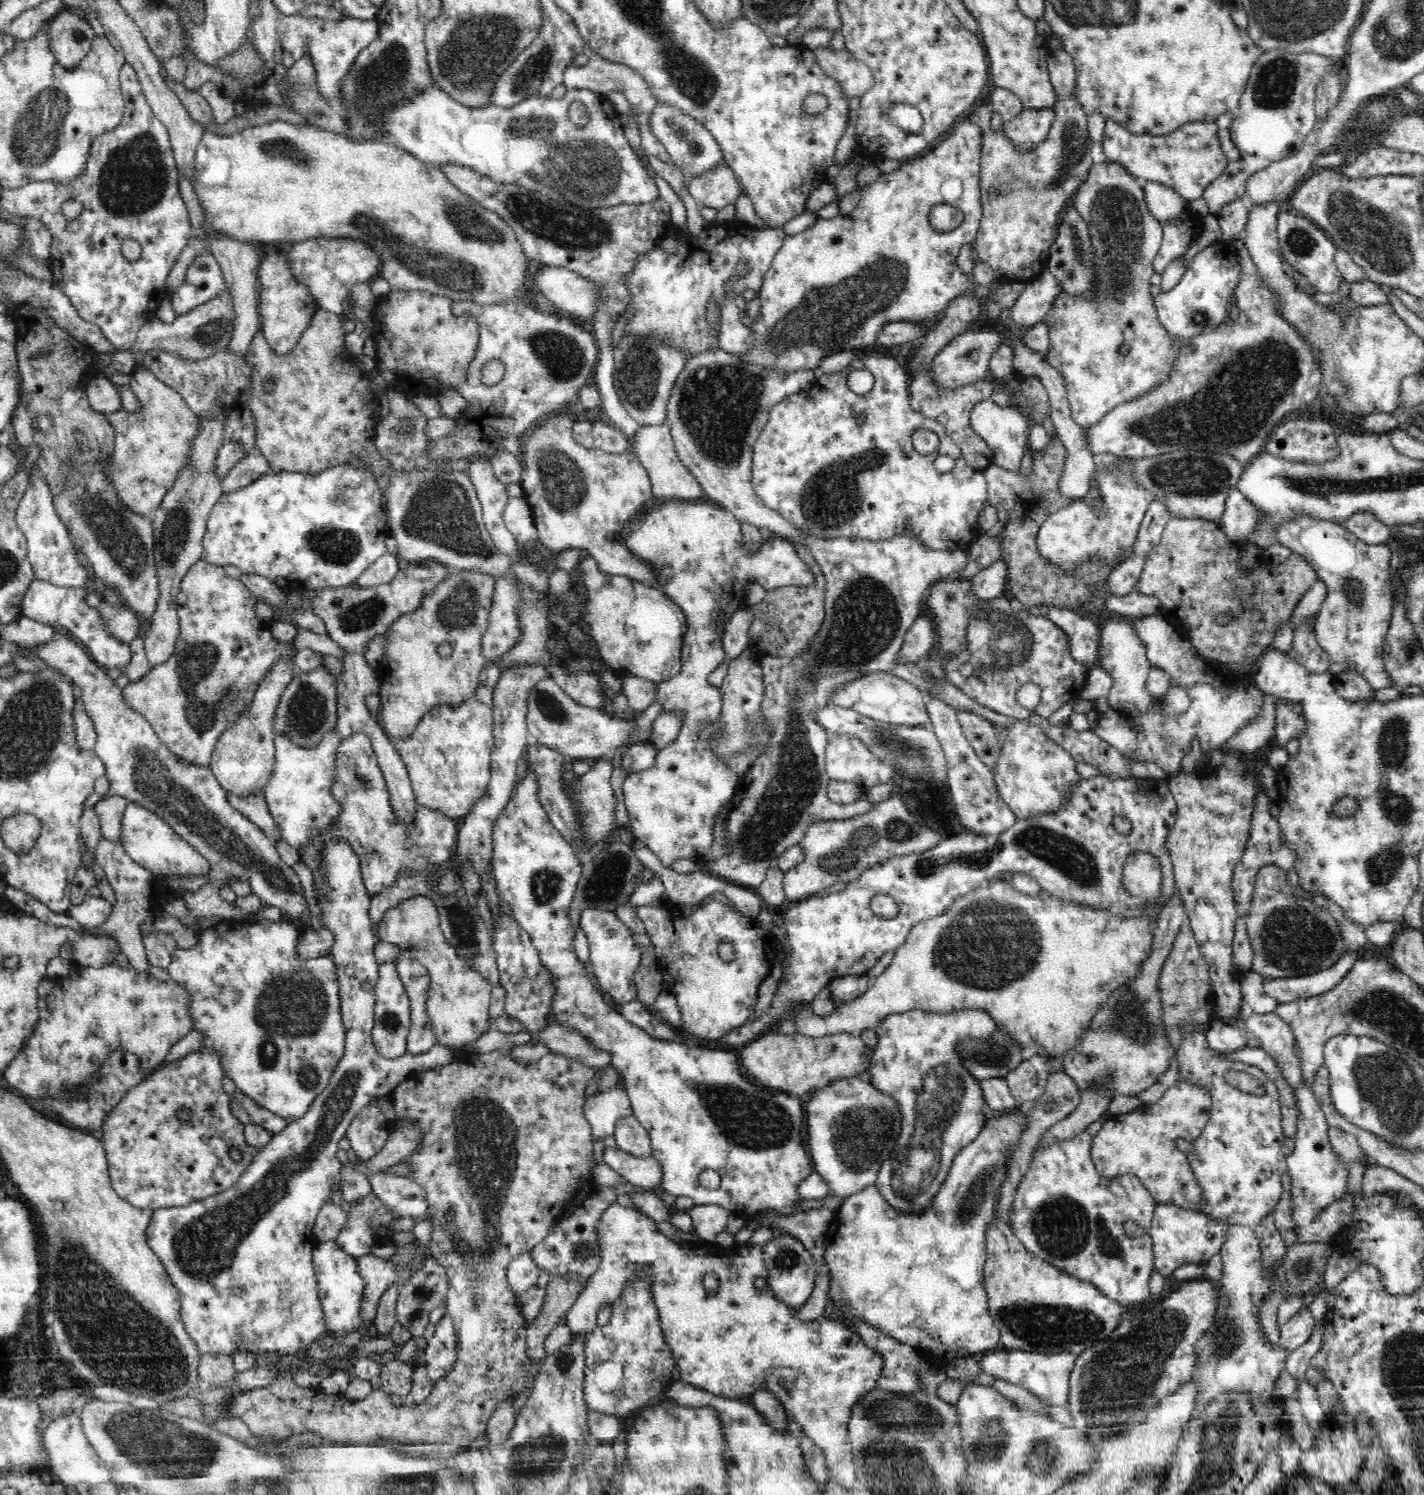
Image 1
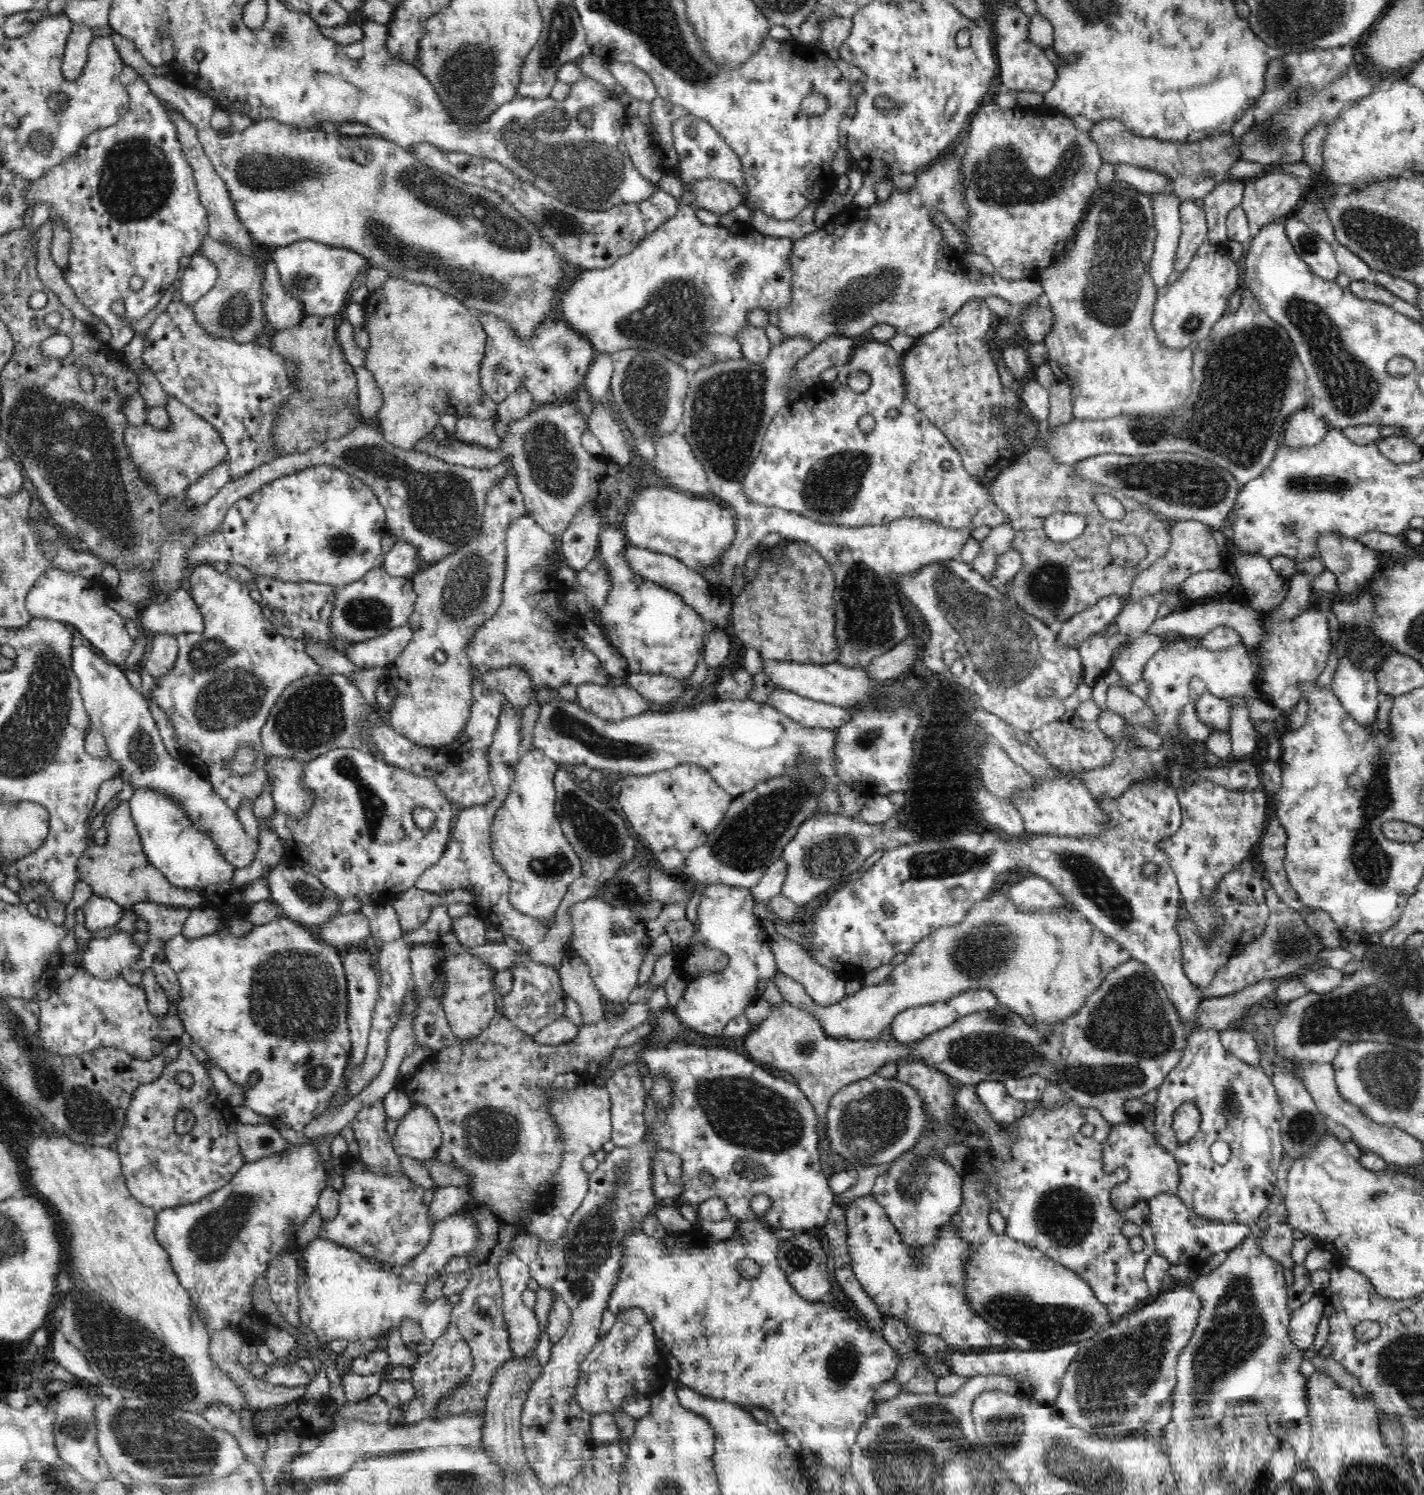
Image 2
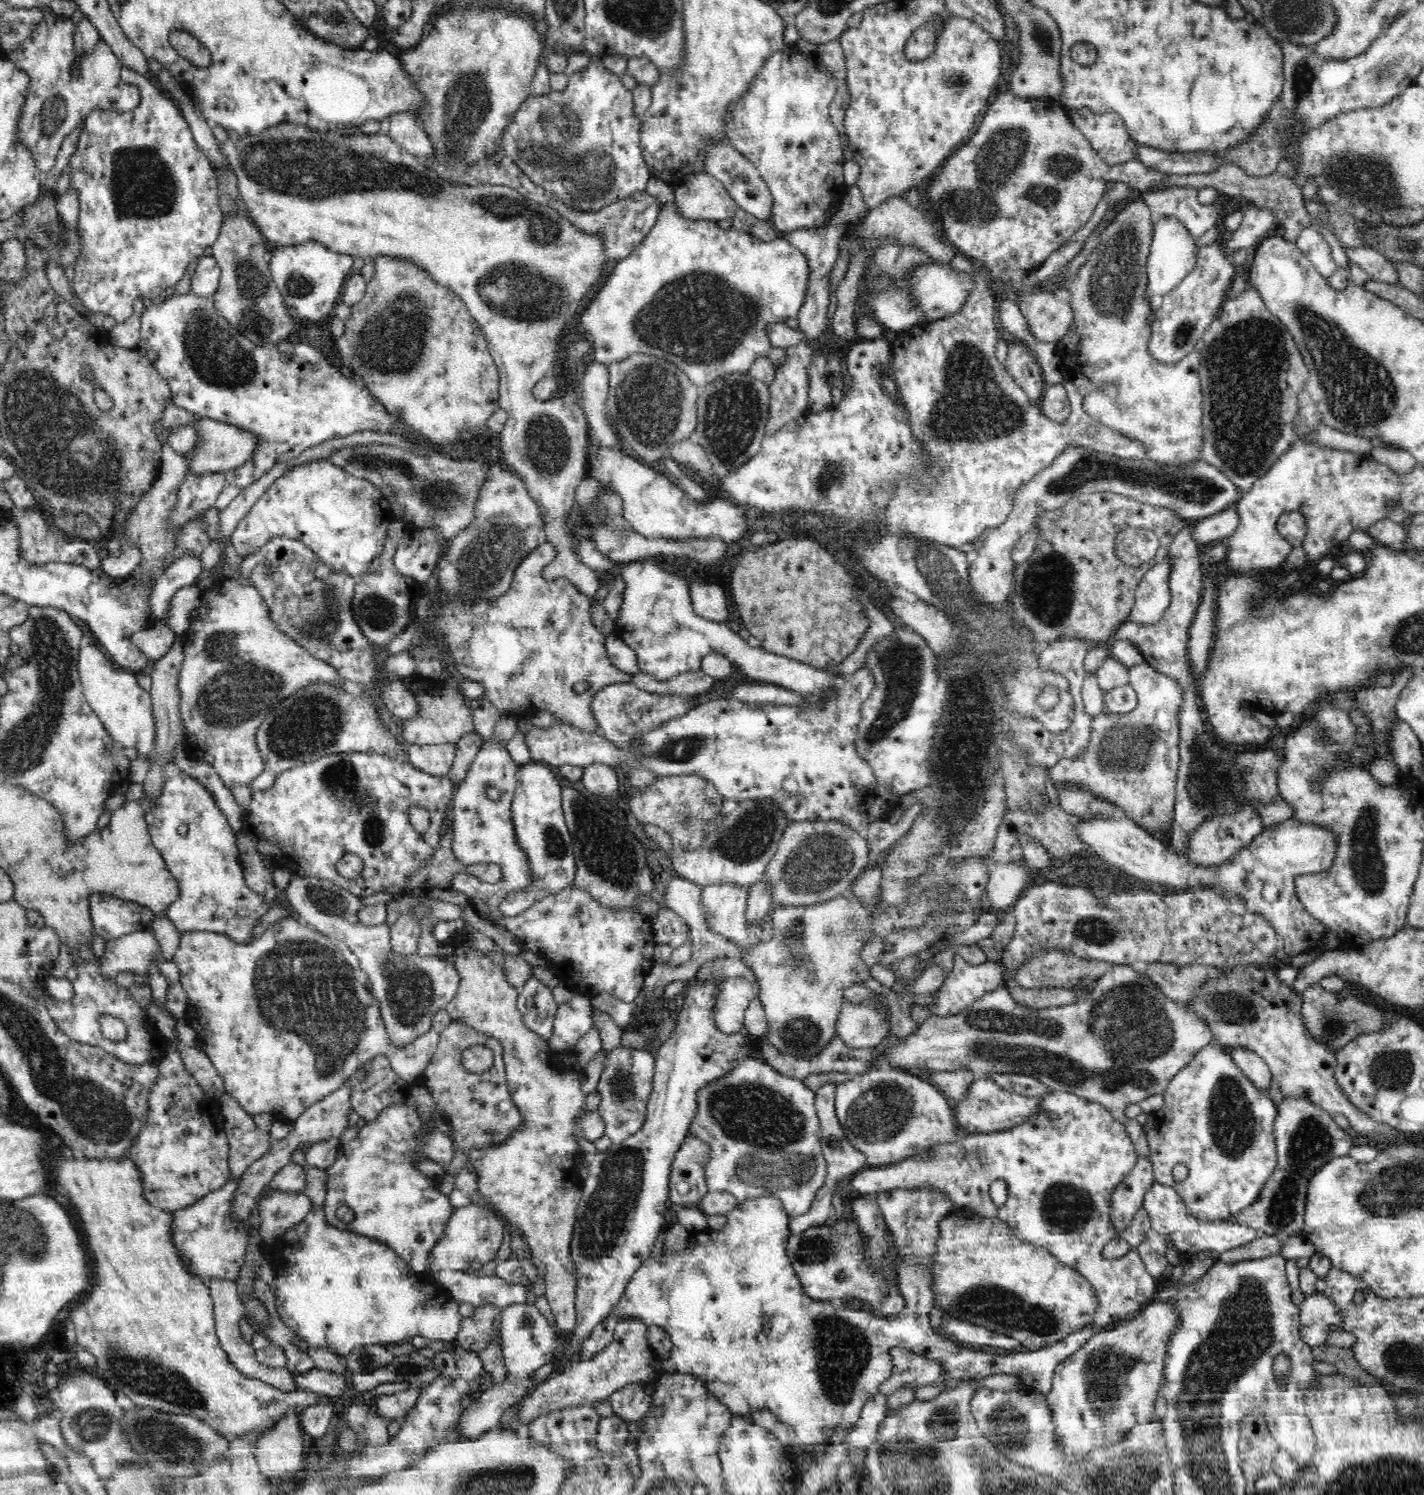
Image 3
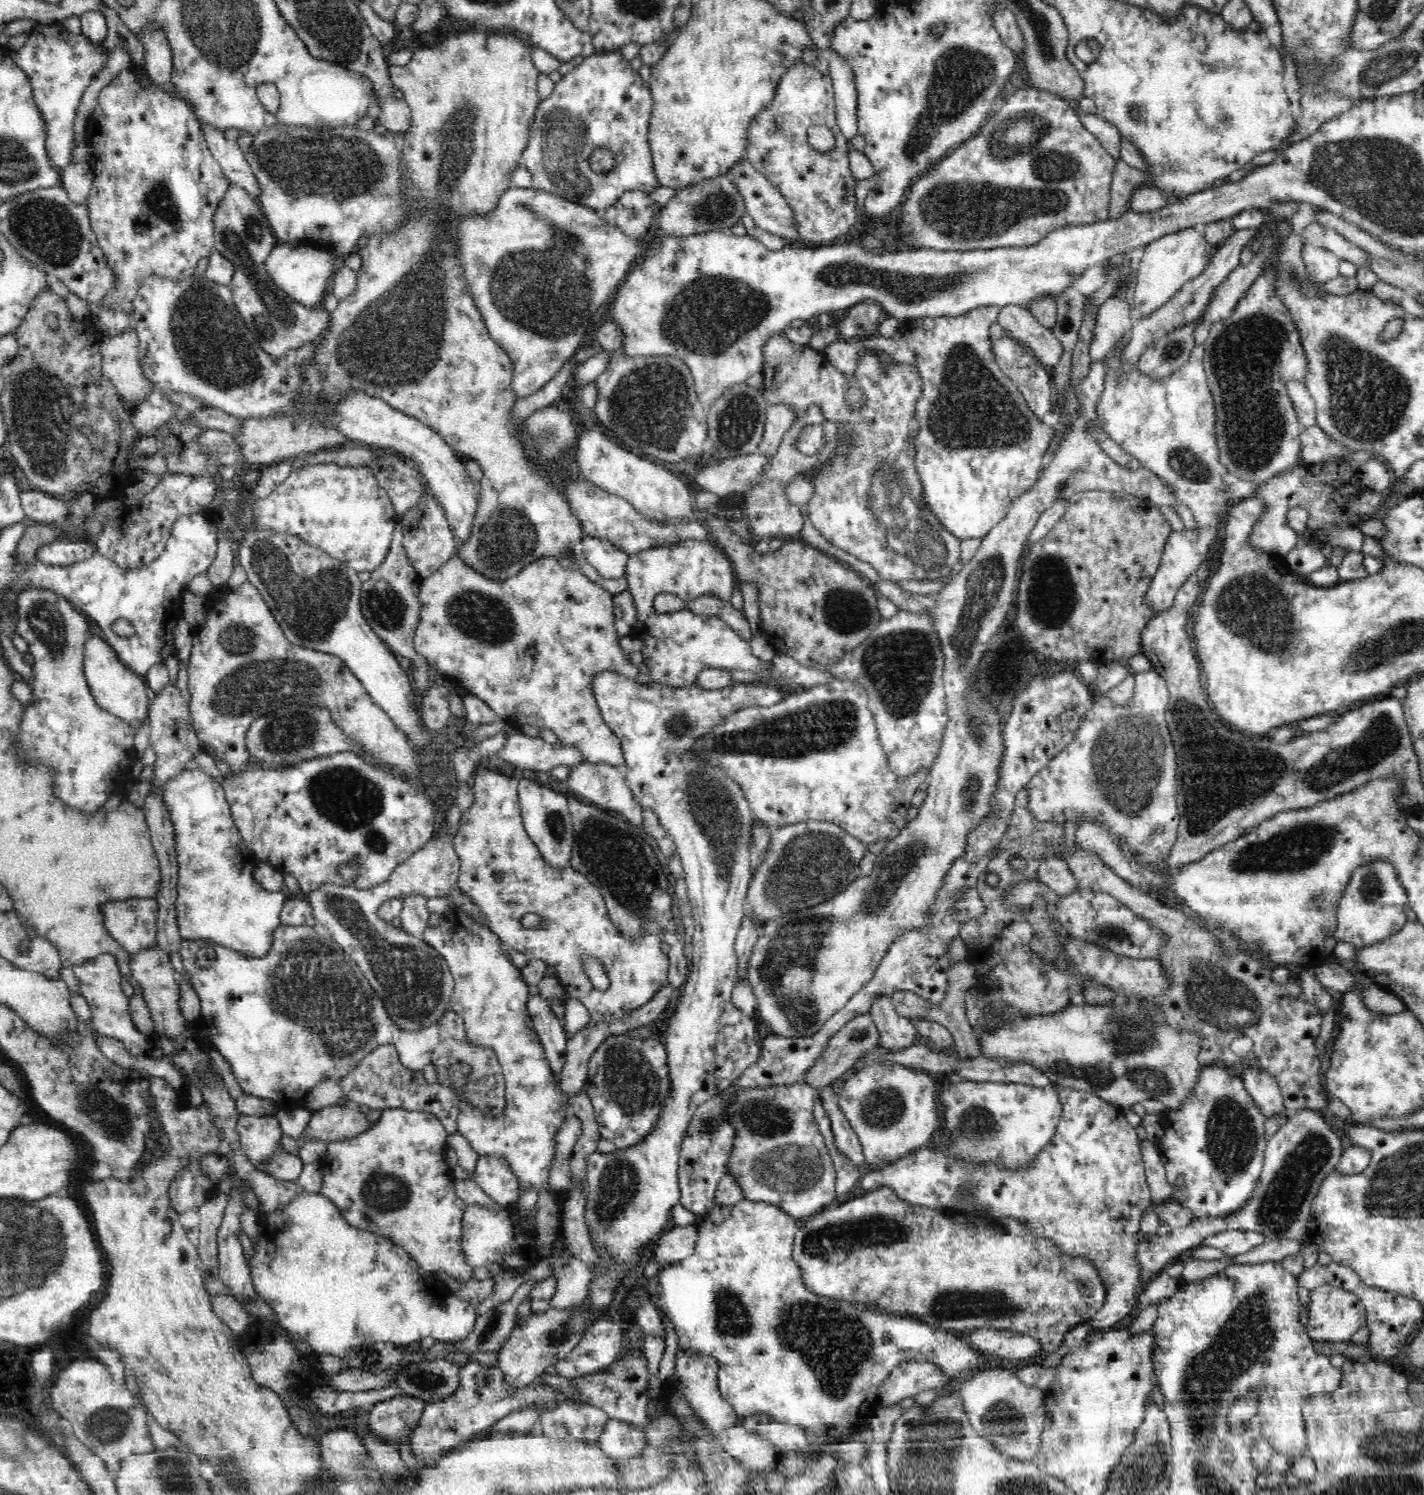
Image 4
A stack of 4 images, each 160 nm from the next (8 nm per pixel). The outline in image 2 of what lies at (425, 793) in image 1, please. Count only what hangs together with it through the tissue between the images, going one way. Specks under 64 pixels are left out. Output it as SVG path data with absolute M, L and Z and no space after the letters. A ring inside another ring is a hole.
M323 671L316 674L316 676L296 679L282 691L270 711L261 733L263 749L270 755L280 755L302 761L302 763L309 763L317 756L337 748L358 749L362 744L369 744L369 746L378 748L388 764L401 768L406 772L412 772L414 776L425 776L433 780L455 810L470 808L474 804L486 804L495 795L490 780L490 771L488 771L488 748L492 745L494 734L497 732L502 705L507 702L507 698L501 692L486 687L486 683L482 681L482 676L484 675L477 674L473 680L472 696L474 701L470 716L465 722L466 728L458 734L456 742L446 744L446 746L413 744L410 740L395 732L390 726L386 725L384 719L381 719L382 717L379 715L380 707L366 703L358 687L342 674Z

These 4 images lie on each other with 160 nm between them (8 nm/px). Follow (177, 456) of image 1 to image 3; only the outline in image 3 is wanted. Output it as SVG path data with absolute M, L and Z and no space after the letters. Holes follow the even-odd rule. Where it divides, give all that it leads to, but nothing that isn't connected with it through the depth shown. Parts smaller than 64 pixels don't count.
M205 417L191 424L197 432L197 445L192 452L185 454L188 460L187 474L204 474L204 472L229 471L241 467L251 456L257 447L257 438L250 432L237 426L226 424Z

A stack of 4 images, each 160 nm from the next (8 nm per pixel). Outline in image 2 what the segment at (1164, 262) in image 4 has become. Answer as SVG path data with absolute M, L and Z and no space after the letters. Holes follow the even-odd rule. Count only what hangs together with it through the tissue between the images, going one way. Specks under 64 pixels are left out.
M1171 191L1154 193L1151 198L1157 234L1150 274L1156 288L1162 288L1167 285L1168 276L1174 270L1181 235L1180 200Z

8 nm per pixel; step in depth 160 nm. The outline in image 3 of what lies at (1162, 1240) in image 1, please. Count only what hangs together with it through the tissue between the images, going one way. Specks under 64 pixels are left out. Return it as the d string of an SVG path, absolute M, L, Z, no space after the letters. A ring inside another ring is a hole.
M1154 1182L1150 1190L1146 1192L1143 1200L1143 1208L1148 1212L1151 1228L1156 1229L1167 1241L1171 1250L1176 1250L1181 1260L1188 1260L1194 1254L1214 1251L1219 1255L1229 1250L1244 1246L1260 1236L1256 1229L1232 1222L1231 1220L1200 1221L1189 1212L1182 1197L1174 1188Z

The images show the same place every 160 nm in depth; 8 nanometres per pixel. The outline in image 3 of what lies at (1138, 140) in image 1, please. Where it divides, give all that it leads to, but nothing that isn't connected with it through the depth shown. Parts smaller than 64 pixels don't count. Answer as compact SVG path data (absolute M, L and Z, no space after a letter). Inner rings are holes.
M1070 110L1068 114L1104 163L1118 165L1137 158L1140 145L1130 137L1118 113L1093 114L1088 118L1080 116L1078 110Z

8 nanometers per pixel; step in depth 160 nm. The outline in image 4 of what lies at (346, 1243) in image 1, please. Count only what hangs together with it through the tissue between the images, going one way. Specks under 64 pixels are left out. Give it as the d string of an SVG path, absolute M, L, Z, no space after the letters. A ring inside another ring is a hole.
M404 1108L396 1110L386 1110L381 1118L375 1123L372 1128L366 1131L362 1131L358 1136L351 1136L350 1139L338 1140L327 1144L327 1156L322 1164L325 1166L323 1169L323 1183L320 1194L329 1198L340 1210L342 1217L346 1219L348 1224L354 1228L358 1228L364 1231L370 1231L374 1234L391 1238L395 1245L398 1245L405 1249L406 1252L418 1263L418 1266L422 1271L430 1271L432 1273L438 1273L444 1271L448 1275L456 1278L458 1283L465 1283L468 1279L472 1279L472 1269L474 1266L470 1266L462 1254L462 1218L466 1211L467 1204L462 1201L454 1191L454 1177L453 1169L446 1164L446 1150L448 1150L448 1144L446 1139L448 1137L444 1125L440 1119L434 1117L434 1114L425 1111L408 1111Z

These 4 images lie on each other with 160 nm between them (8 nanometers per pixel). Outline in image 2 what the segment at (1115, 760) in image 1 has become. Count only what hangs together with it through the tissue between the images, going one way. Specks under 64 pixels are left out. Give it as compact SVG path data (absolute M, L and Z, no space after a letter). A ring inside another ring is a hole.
M1075 712L1067 714L1058 721L1056 726L1044 724L1040 729L1032 730L1028 734L1033 745L1038 745L1044 750L1044 758L1052 766L1064 772L1080 773L1093 768L1105 767L1113 761L1116 753L1115 743L1098 729L1097 721L1084 722Z

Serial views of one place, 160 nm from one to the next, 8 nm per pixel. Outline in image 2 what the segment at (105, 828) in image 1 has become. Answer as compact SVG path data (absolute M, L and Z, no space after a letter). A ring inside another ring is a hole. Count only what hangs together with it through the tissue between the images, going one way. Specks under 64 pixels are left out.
M120 801L106 815L107 838L104 846L97 844L88 847L78 860L78 877L88 883L94 895L109 898L129 908L131 904L152 901L167 907L186 907L189 909L202 906L206 900L196 889L180 889L162 875L144 854L144 849L136 828L129 801Z

